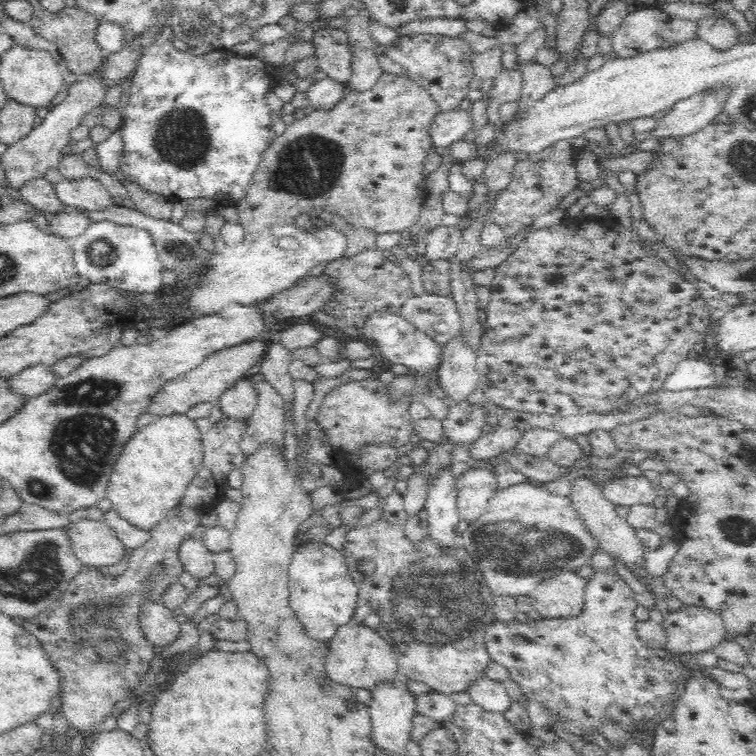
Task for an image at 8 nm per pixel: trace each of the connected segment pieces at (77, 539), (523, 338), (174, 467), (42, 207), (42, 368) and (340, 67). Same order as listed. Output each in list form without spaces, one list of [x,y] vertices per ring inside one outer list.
[[[82,518],[78,522],[64,524],[64,533],[66,538],[70,539],[70,547],[74,556],[84,565],[92,566],[112,566],[120,563],[125,554],[125,547],[120,543],[116,533],[104,521],[88,520]]]
[[[616,220],[602,222],[560,222],[550,228],[538,228],[506,256],[502,264],[494,266],[494,278],[488,288],[491,297],[485,306],[486,322],[483,322],[482,338],[474,352],[474,364],[478,373],[477,388],[484,396],[502,407],[530,413],[546,413],[549,415],[577,415],[588,413],[606,413],[628,407],[628,404],[639,396],[663,388],[663,384],[677,367],[678,363],[688,359],[688,352],[696,344],[704,343],[704,336],[709,330],[713,310],[699,293],[695,279],[688,278],[678,268],[673,268],[650,244],[636,234],[634,227],[626,228]]]
[[[186,415],[158,417],[138,430],[122,448],[105,498],[130,524],[151,531],[181,502],[188,484],[197,476],[203,460],[203,443],[195,421]]]
[[[43,176],[30,178],[22,186],[18,186],[16,191],[19,192],[20,198],[32,204],[38,211],[54,213],[61,204],[54,193],[52,183]]]
[[[34,364],[18,372],[11,380],[15,390],[31,397],[50,390],[58,377],[53,365]]]
[[[325,27],[313,32],[314,58],[320,71],[328,77],[346,83],[351,76],[350,47],[344,30]]]

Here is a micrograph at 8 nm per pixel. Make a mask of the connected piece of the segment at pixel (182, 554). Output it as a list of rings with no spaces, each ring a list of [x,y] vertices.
[[[198,533],[186,537],[180,542],[178,557],[184,570],[197,579],[214,574],[213,553],[203,544]]]

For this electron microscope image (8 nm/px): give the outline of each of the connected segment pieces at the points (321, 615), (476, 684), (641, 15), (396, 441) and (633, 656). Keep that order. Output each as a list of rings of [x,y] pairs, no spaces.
[[[323,541],[313,543],[296,546],[294,550],[289,567],[289,605],[308,636],[319,641],[329,641],[336,634],[338,627],[348,623],[354,614],[354,609],[359,605],[358,585],[348,572],[342,552],[327,546]]]
[[[486,675],[470,680],[466,694],[488,712],[504,712],[513,702],[506,693],[503,681],[492,680]]]
[[[651,6],[640,11],[630,13],[622,24],[612,30],[613,50],[618,57],[634,56],[654,48],[668,48],[684,40],[697,37],[697,22],[673,18],[670,14],[656,10]]]
[[[375,376],[368,379],[352,380],[329,390],[316,414],[316,423],[324,434],[324,443],[332,448],[336,468],[344,473],[349,487],[335,488],[337,493],[357,488],[361,482],[368,481],[364,473],[354,466],[354,458],[362,456],[362,450],[370,446],[391,446],[397,450],[412,442],[416,434],[416,422],[411,422],[410,404],[416,400],[414,393],[397,394]]]
[[[606,568],[606,570],[594,570],[594,574],[586,580],[584,584],[584,600],[582,602],[582,610],[578,613],[578,616],[569,616],[566,618],[557,619],[540,619],[529,620],[527,623],[520,623],[517,620],[511,622],[507,626],[504,623],[498,622],[492,623],[488,627],[486,633],[487,651],[490,652],[491,660],[499,662],[502,666],[505,666],[509,670],[509,678],[518,681],[518,684],[522,684],[528,700],[534,700],[545,704],[551,714],[554,716],[558,714],[562,717],[562,726],[564,729],[570,730],[576,735],[581,735],[584,739],[589,740],[589,737],[584,737],[585,733],[594,729],[600,732],[600,720],[604,716],[611,716],[614,720],[620,722],[624,727],[642,720],[642,718],[662,718],[669,708],[673,705],[679,689],[676,686],[676,680],[681,674],[682,670],[674,669],[674,667],[668,667],[660,657],[651,655],[648,651],[649,647],[644,645],[636,634],[637,619],[634,616],[634,608],[636,608],[636,593],[630,589],[630,586],[614,572],[612,568]]]

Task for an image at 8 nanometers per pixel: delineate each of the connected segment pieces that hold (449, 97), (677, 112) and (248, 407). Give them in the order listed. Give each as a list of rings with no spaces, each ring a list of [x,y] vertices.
[[[409,31],[402,32],[398,46],[378,45],[378,58],[384,71],[410,76],[410,79],[422,84],[444,111],[458,107],[459,103],[466,99],[471,79],[474,78],[472,67],[474,51],[474,47],[467,39]]]
[[[700,93],[699,95],[679,100],[657,121],[657,125],[650,130],[648,138],[652,136],[652,138],[657,138],[659,142],[664,142],[668,139],[678,139],[693,132],[698,132],[713,122],[713,118],[720,112],[720,104],[722,104],[722,97],[718,97],[714,93],[709,95],[708,93]]]
[[[242,378],[220,395],[217,404],[225,418],[242,422],[256,409],[256,391],[248,379]]]

